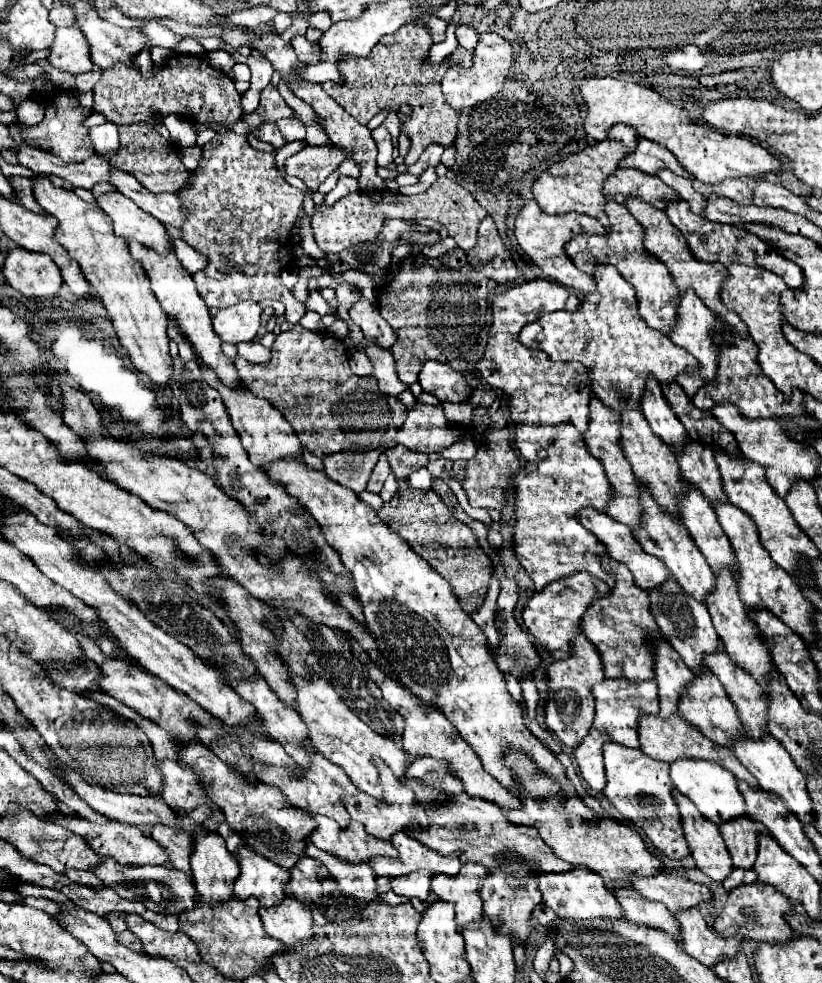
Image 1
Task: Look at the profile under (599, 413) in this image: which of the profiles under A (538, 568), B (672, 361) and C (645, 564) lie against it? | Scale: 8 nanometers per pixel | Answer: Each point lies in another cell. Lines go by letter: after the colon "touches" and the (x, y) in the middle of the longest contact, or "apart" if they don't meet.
A: touches (603, 468)
B: touches (605, 405)
C: touches (619, 522)

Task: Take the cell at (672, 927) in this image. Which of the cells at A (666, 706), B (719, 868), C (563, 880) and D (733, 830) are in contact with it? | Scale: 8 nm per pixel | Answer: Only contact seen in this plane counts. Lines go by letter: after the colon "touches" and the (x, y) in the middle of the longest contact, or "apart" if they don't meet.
A: apart
B: apart
C: touches (619, 903)
D: apart

